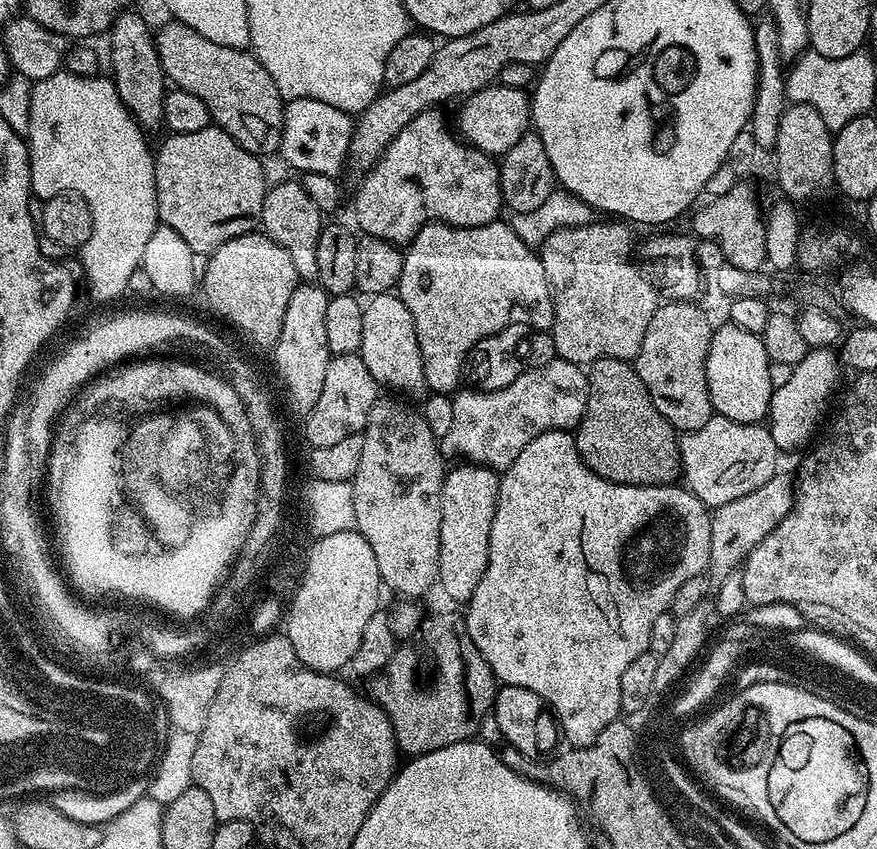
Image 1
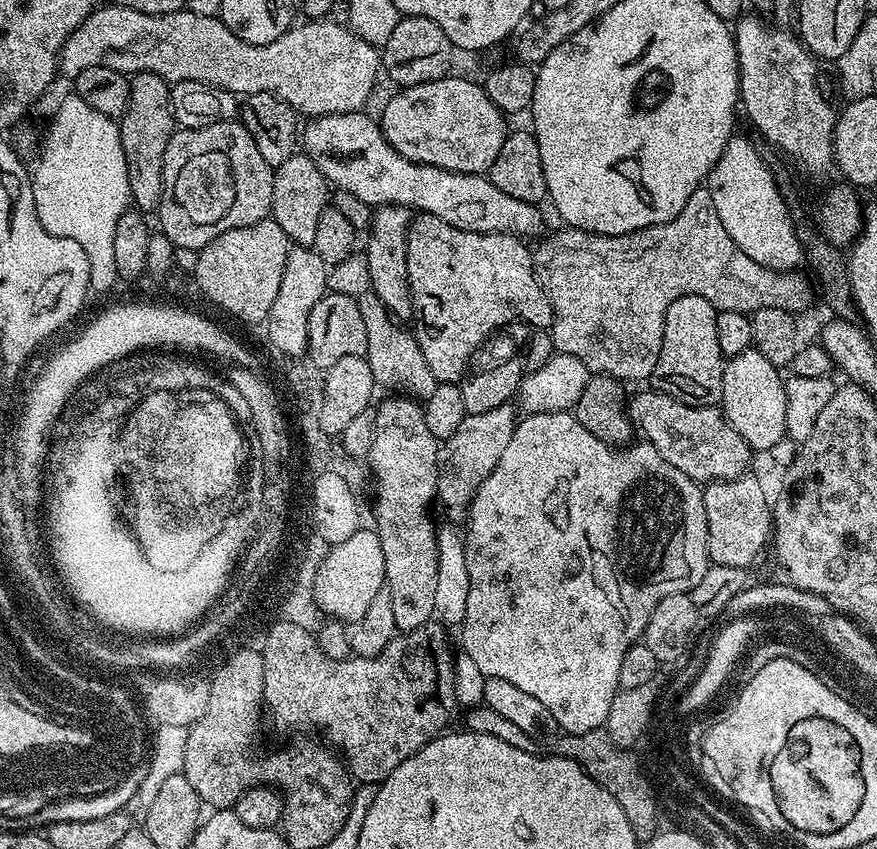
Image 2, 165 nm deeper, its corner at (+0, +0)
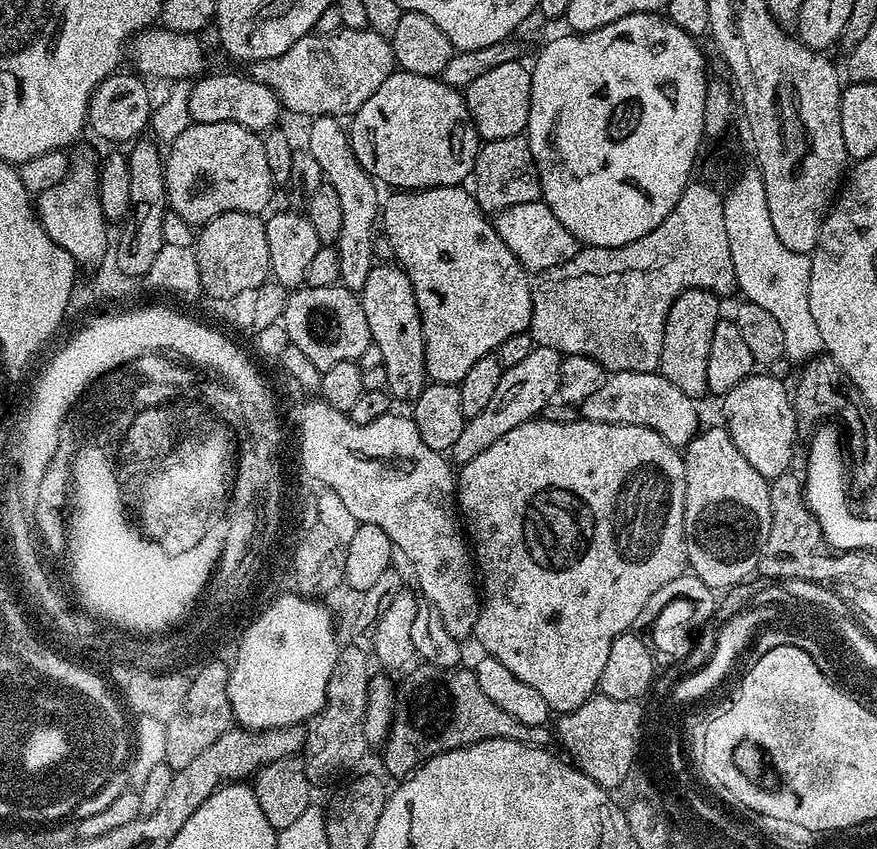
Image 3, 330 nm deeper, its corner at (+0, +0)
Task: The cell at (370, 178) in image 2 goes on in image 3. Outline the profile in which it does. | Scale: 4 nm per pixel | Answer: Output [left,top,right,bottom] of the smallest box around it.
[494,199,578,274]

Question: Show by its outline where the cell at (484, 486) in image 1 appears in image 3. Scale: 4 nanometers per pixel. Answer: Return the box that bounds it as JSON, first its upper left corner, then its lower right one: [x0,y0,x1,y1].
[450,346,561,466]

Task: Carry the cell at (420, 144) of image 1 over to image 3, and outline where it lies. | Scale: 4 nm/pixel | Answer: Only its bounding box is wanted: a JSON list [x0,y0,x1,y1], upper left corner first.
[358,262,429,402]

